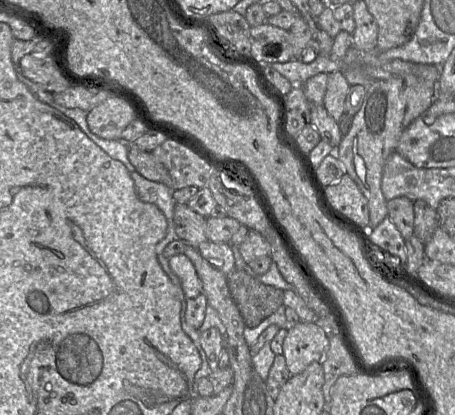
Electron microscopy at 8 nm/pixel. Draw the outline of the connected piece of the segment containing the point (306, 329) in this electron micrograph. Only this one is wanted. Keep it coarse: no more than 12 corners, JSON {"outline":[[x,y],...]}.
{"outline":[[321,325],[288,328],[283,355],[290,375],[322,361],[329,338]]}

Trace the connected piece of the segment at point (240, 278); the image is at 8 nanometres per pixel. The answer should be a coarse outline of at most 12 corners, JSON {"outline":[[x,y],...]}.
{"outline":[[235,268],[226,275],[251,346],[254,328],[283,305],[284,291]]}

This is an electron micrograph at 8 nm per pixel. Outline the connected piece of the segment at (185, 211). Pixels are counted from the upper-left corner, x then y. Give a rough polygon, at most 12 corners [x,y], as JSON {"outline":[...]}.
{"outline":[[176,203],[179,240],[197,248],[207,241],[206,217]]}

